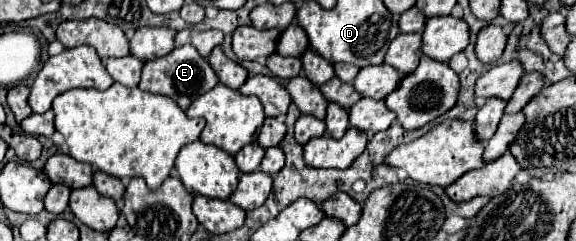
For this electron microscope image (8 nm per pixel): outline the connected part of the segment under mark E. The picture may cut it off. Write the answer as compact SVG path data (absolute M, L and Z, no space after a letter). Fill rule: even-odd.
M183 45L183 47L175 47L165 57L147 61L143 67L143 77L141 77L139 89L149 91L149 93L167 95L185 111L197 97L201 97L203 93L213 89L217 83L219 83L219 79L217 79L215 71L211 69L209 61L205 57L201 57L193 45Z

